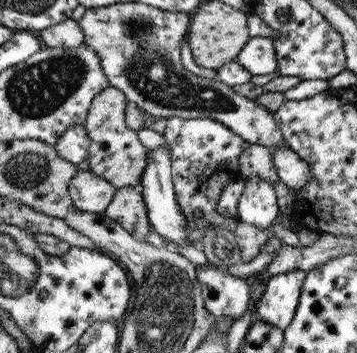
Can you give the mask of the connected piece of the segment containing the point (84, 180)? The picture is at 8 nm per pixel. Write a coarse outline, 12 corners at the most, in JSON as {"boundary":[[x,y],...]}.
{"boundary":[[86,167],[69,181],[73,206],[103,213],[117,191]]}

